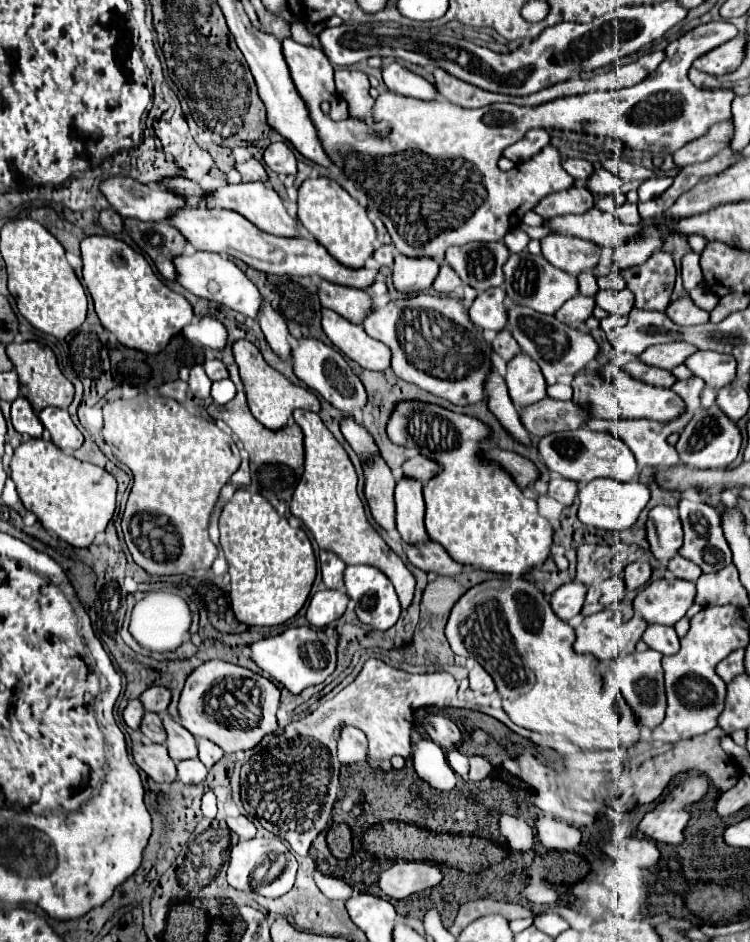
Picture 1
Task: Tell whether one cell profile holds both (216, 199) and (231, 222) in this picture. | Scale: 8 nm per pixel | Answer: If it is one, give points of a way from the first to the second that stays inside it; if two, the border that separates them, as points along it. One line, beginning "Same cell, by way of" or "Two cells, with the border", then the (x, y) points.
Two cells, with the border (205, 205), (210, 208), (230, 209), (240, 213), (245, 219), (253, 223), (254, 226), (257, 226), (258, 230), (276, 235), (277, 237), (284, 237)

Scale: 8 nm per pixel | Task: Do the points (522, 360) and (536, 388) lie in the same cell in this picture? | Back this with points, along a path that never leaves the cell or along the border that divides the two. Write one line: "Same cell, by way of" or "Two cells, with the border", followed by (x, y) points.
Same cell, by way of (531, 374)

